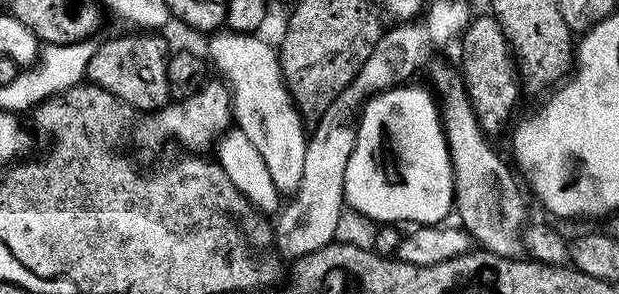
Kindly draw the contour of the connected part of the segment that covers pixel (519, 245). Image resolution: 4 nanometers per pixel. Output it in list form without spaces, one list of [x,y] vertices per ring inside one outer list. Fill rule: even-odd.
[[[451,64],[430,65],[431,80],[435,83],[434,95],[441,109],[443,121],[443,132],[447,136],[447,148],[451,151],[451,170],[455,178],[455,194],[453,197],[453,208],[459,212],[458,223],[463,231],[468,232],[476,245],[482,246],[486,251],[498,256],[509,256],[519,258],[524,255],[525,249],[520,236],[524,231],[523,219],[527,216],[527,208],[523,205],[523,196],[519,193],[520,181],[516,173],[507,169],[507,164],[490,148],[488,137],[485,135],[479,119],[471,108],[471,99],[467,96],[467,87],[463,85],[463,78],[458,67]]]

